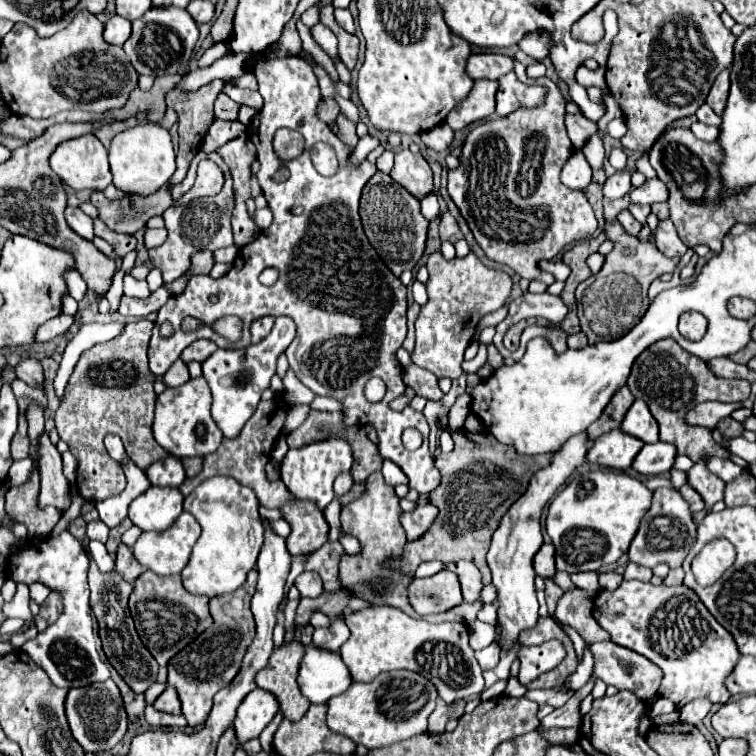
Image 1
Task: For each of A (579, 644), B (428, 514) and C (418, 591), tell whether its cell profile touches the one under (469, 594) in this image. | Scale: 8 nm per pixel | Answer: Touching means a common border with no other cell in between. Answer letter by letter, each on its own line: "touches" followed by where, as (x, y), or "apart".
A: apart
B: apart
C: touches (458, 580)

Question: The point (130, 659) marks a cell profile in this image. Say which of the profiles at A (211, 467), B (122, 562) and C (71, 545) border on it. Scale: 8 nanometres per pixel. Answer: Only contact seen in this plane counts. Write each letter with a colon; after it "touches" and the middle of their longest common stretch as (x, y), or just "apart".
A: apart
B: touches (123, 576)
C: touches (88, 587)

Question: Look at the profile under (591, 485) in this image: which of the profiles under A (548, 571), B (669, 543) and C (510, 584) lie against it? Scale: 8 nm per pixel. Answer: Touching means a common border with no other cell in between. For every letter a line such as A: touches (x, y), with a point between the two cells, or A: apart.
A: touches (554, 556)
B: touches (640, 521)
C: touches (569, 478)

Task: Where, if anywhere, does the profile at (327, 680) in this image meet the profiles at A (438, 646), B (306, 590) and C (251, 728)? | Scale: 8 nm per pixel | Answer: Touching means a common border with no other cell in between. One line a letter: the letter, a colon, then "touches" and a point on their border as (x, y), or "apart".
A: touches (346, 666)
B: apart
C: apart

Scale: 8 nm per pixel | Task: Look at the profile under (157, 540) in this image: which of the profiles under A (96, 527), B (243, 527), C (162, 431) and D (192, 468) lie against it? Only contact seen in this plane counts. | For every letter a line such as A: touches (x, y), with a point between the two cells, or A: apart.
A: apart
B: touches (197, 538)
C: apart
D: apart

